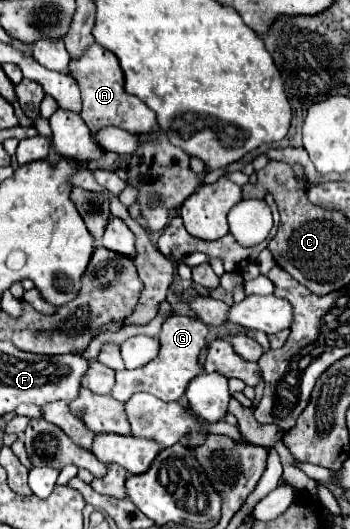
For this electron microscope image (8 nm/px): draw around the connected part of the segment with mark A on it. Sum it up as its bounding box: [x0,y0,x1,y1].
[69,44,157,134]

